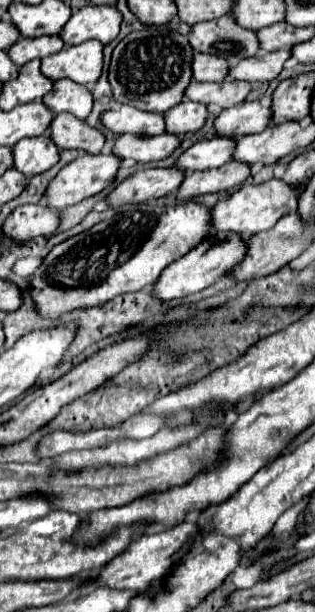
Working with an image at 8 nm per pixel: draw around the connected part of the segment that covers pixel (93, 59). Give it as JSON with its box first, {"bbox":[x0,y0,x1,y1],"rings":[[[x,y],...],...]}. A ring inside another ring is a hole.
{"bbox":[40,39,104,87],"rings":[[[88,39],[74,47],[64,47],[60,53],[42,59],[40,71],[52,81],[70,79],[90,87],[102,73],[102,47],[104,45],[100,45],[96,39]]]}

